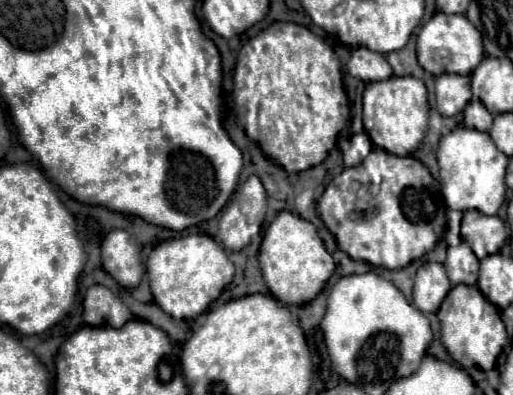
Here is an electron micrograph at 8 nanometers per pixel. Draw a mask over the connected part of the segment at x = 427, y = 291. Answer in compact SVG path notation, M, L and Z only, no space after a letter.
M425 263L417 269L413 285L413 303L423 313L435 313L443 303L451 283L441 263Z

